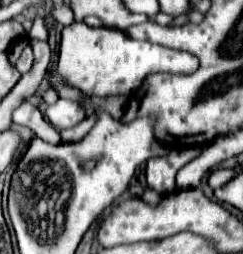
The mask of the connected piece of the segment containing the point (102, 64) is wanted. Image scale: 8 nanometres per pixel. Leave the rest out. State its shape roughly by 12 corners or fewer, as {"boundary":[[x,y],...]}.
{"boundary":[[62,29],[48,83],[130,95],[199,61],[124,31]]}

